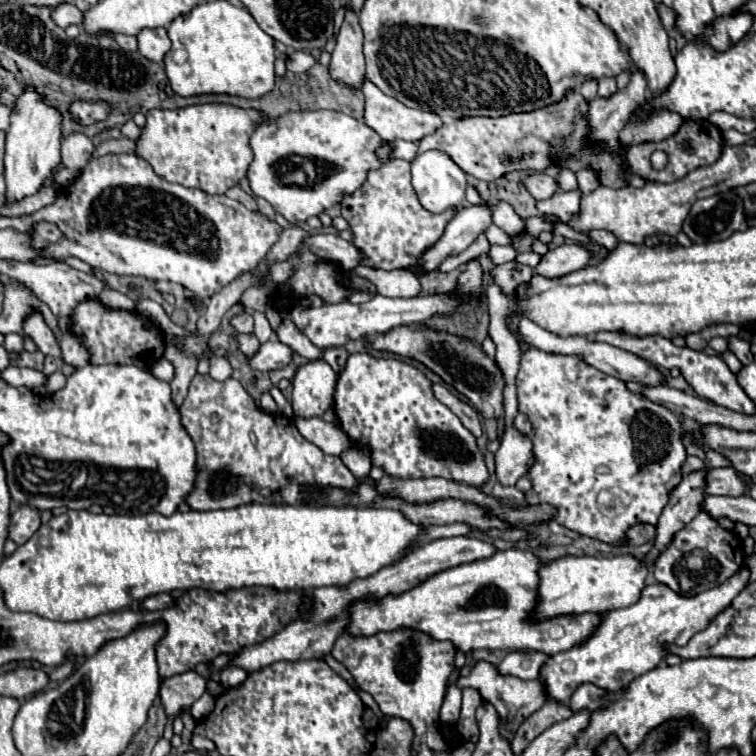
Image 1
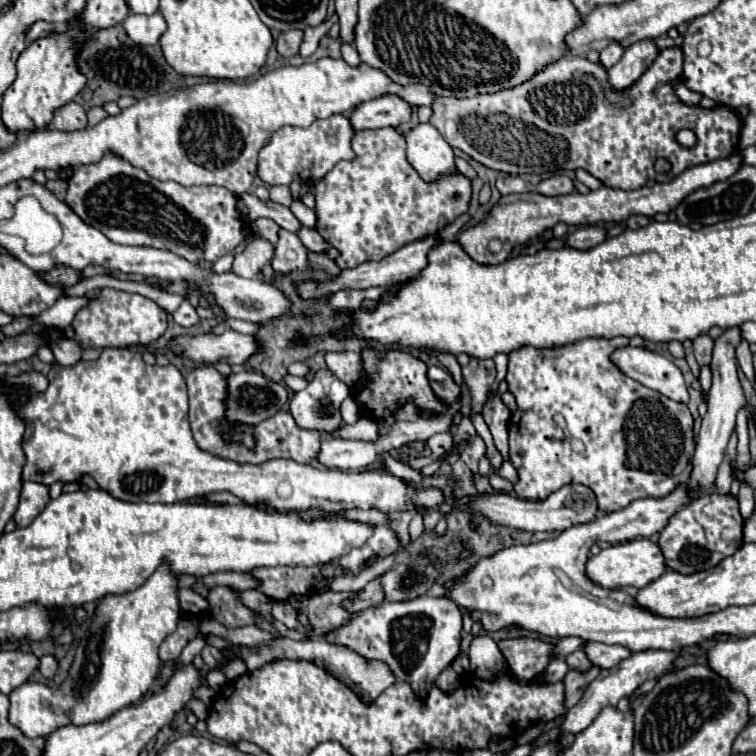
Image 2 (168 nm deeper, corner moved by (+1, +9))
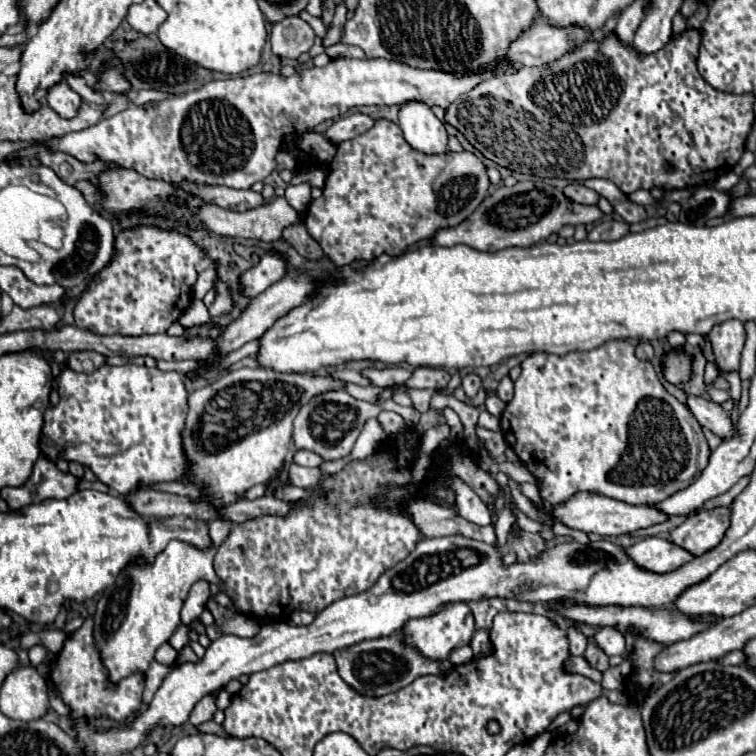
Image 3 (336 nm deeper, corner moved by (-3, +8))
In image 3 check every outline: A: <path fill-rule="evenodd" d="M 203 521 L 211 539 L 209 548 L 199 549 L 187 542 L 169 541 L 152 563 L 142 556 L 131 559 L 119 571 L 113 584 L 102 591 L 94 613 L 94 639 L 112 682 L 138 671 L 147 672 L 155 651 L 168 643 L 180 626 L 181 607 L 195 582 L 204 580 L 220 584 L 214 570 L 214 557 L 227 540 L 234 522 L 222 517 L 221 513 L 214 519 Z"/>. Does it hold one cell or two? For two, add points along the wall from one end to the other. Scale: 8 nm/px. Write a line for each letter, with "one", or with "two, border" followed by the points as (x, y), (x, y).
A: one

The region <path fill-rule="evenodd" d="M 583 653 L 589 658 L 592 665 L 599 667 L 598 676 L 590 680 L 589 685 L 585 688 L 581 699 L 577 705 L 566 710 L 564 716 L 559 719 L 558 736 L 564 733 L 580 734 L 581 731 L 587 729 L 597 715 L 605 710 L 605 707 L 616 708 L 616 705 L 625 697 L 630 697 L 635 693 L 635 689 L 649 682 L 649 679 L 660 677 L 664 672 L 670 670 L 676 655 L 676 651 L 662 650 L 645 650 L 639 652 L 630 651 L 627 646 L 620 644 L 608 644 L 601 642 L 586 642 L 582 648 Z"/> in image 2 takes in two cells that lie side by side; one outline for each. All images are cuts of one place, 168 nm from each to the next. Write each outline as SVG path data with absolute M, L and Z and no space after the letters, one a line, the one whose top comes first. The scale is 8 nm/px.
M586 642L582 651L592 665L599 667L600 670L616 667L621 661L633 655L633 651L627 646L601 642Z
M645 650L639 652L633 652L631 657L624 659L616 667L612 667L609 670L600 670L598 676L590 680L589 685L585 688L581 699L578 700L577 705L566 710L564 716L559 719L558 736L560 737L564 733L572 733L573 735L580 734L581 731L587 729L597 715L605 710L605 707L616 708L616 705L625 697L630 697L635 693L635 689L649 682L649 679L655 679L660 677L664 672L670 670L674 660L678 655L676 651L662 651L662 650Z

